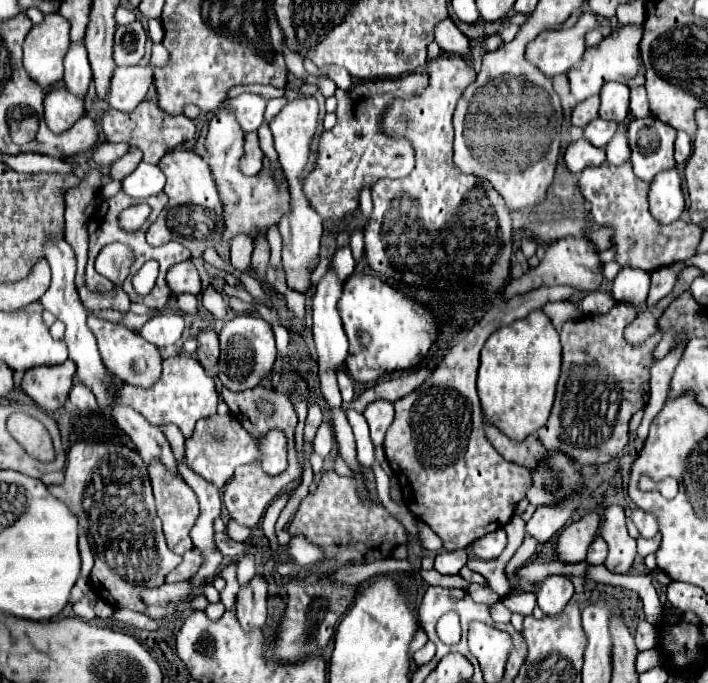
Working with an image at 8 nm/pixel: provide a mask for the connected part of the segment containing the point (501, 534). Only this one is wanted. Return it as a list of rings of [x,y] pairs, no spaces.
[[[497,529],[481,539],[477,539],[473,543],[473,549],[475,549],[475,555],[479,559],[497,559],[503,551],[505,551],[505,545],[507,545],[507,537],[505,537],[505,531],[503,529]]]

